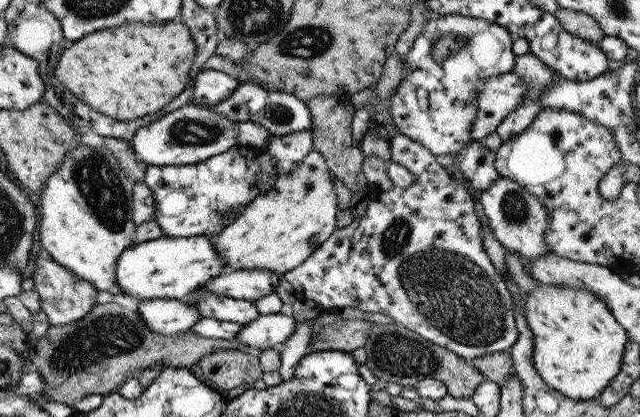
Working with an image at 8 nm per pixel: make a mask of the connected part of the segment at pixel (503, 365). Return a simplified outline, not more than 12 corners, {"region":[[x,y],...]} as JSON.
{"region":[[511,352],[475,358],[475,370],[499,388],[517,378]]}

